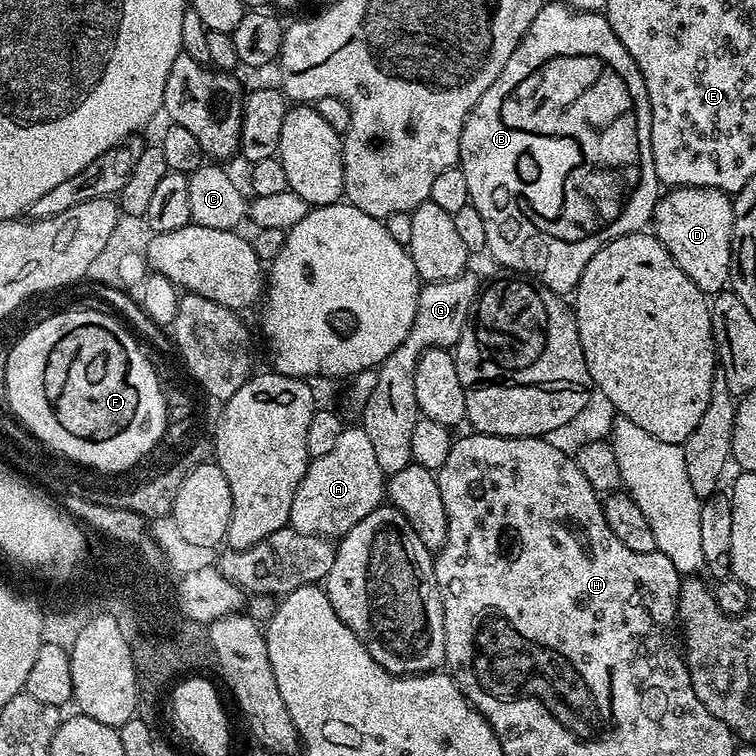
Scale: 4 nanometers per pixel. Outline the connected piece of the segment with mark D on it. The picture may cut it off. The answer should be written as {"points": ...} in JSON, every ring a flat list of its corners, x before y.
{"points":[[668,188,654,206,651,231,658,238,658,242,662,242,662,246,666,246,666,250,670,250,670,258,674,258,674,262,678,262,678,266,687,274,690,282,694,282,694,286,698,286,700,291,705,294,725,291,732,274,732,201,733,197,729,193,719,192,717,188]]}

